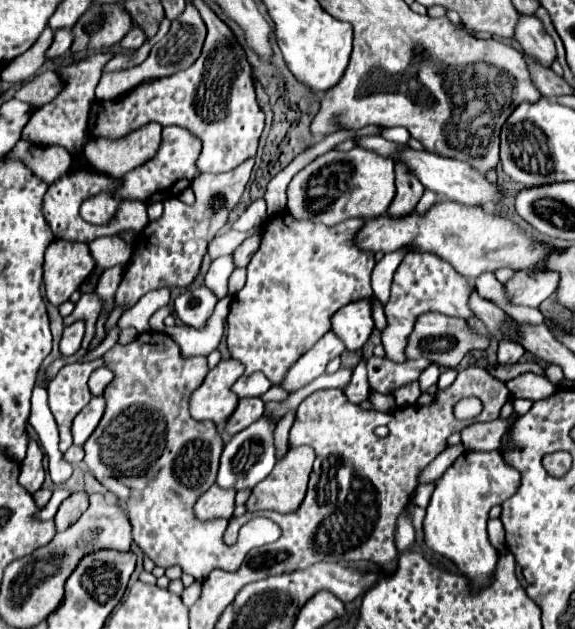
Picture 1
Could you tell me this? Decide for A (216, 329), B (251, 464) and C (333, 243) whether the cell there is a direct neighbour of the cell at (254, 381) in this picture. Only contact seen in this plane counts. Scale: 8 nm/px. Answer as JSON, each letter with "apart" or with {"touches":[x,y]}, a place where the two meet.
{"A":"apart","B":"apart","C":{"touches":[262,373]}}

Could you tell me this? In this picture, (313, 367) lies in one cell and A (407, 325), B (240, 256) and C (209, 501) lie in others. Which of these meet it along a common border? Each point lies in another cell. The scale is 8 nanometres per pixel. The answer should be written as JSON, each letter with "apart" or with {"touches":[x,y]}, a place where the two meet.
{"A":"apart","B":"apart","C":"apart"}

